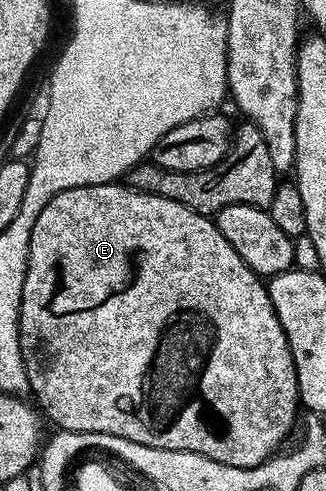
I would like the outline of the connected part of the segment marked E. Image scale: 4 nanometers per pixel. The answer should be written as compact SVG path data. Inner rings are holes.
M120 182L59 192L38 214L28 247L28 269L20 299L20 353L31 395L36 395L40 403L39 411L48 415L57 429L66 432L114 434L130 438L130 442L142 442L142 446L202 454L216 464L256 468L281 451L280 443L296 424L296 408L300 404L296 367L265 281L238 258L234 246L226 242L209 217L190 210L182 202L137 192Z

